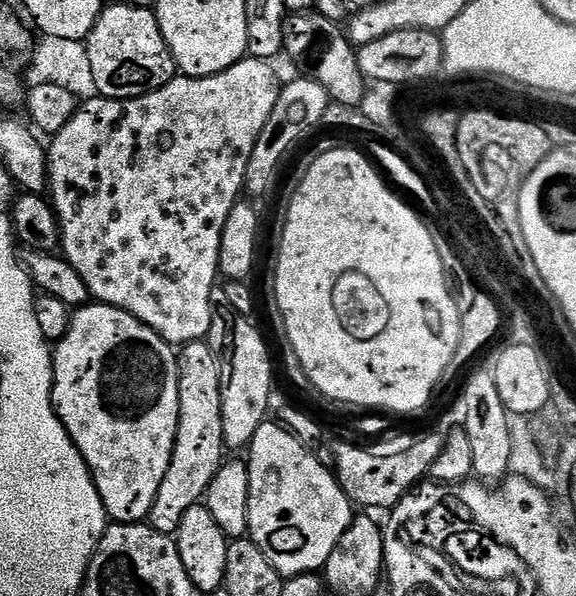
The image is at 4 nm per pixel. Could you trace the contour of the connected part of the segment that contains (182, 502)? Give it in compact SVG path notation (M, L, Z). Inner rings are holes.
M196 340L193 344L183 345L179 349L178 359L180 361L180 425L170 470L166 470L166 478L162 478L162 486L158 490L158 498L154 502L150 517L152 527L167 536L179 532L182 518L186 518L186 510L190 510L207 497L208 487L214 474L218 474L221 464L226 460L222 422L222 366L217 349L204 340Z

